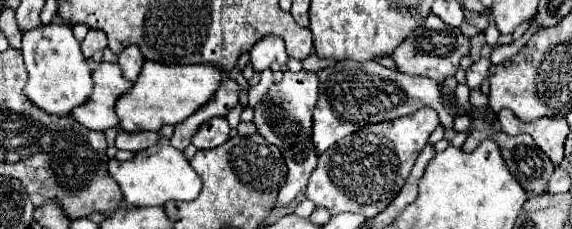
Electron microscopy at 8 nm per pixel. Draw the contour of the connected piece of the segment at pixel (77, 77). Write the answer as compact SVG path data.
M48 24L22 34L22 56L28 68L24 94L46 114L66 116L72 108L84 104L92 94L92 70L80 50L80 42L66 24Z

